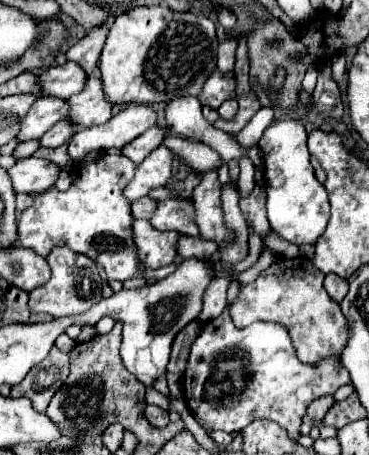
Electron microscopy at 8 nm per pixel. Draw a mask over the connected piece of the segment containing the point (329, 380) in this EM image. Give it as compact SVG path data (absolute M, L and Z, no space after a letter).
M234 183L222 185L220 199L224 223L234 233L234 239L230 243L220 243L218 251L226 267L224 275L232 277L232 281L228 287L226 309L220 317L202 325L202 331L190 349L182 379L184 401L192 417L206 429L206 433L236 433L250 425L254 419L270 419L286 429L292 439L298 439L308 403L326 393L336 393L336 389L342 385L348 385L350 373L346 373L338 357L326 357L318 361L318 365L302 365L284 325L256 321L244 329L234 327L230 305L234 297L238 297L238 287L242 285L230 267L248 255L248 225L238 207L240 195Z

